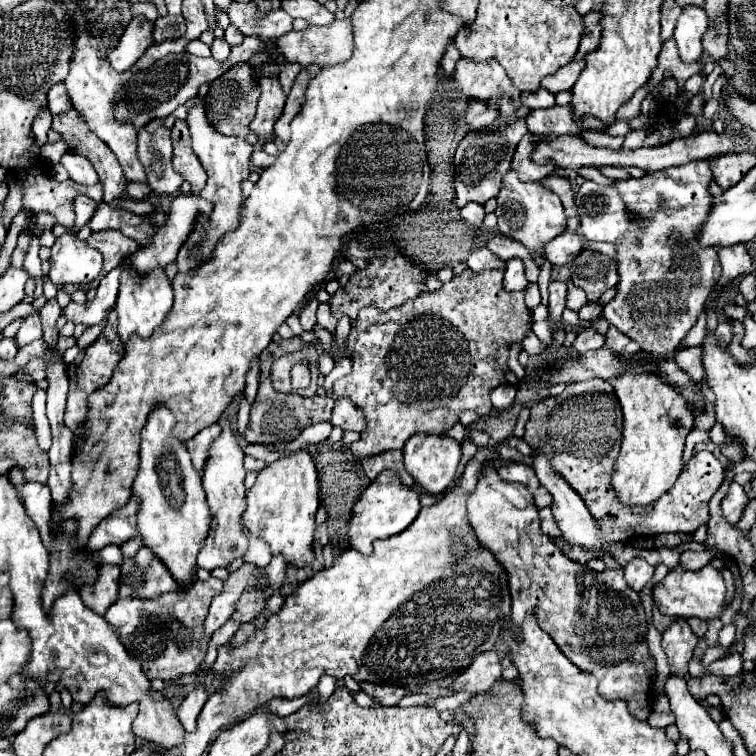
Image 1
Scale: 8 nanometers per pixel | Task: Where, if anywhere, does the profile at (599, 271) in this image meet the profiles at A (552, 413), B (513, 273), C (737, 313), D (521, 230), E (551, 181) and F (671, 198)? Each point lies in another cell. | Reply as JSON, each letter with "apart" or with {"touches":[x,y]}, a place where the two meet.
{"A":"apart","B":"apart","C":"apart","D":"apart","E":"apart","F":{"touches":[617,273]}}

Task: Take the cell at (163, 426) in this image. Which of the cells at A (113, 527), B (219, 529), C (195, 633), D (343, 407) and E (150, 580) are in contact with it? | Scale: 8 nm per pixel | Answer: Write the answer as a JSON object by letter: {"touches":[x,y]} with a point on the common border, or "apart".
{"A":{"touches":[137,514]},"B":{"touches":[210,518]},"C":{"touches":[189,586]},"D":"apart","E":{"touches":[164,565]}}

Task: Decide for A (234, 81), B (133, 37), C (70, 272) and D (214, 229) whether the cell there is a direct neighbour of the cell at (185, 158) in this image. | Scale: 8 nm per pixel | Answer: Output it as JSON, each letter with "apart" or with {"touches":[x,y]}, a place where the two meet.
{"A":"apart","B":"apart","C":"apart","D":{"touches":[197,156]}}

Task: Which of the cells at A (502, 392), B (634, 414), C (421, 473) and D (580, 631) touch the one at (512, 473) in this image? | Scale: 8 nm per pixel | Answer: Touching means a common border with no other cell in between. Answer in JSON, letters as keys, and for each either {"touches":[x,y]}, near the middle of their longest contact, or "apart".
{"A":"apart","B":"apart","C":"apart","D":{"touches":[512,481]}}

